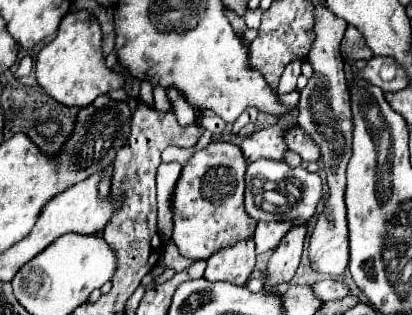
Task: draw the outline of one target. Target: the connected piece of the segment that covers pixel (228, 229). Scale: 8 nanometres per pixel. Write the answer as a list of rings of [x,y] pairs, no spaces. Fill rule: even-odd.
[[[211,142],[183,166],[173,196],[173,242],[183,256],[209,258],[215,250],[253,236],[257,222],[247,216],[243,206],[245,168],[243,152],[231,142]]]

